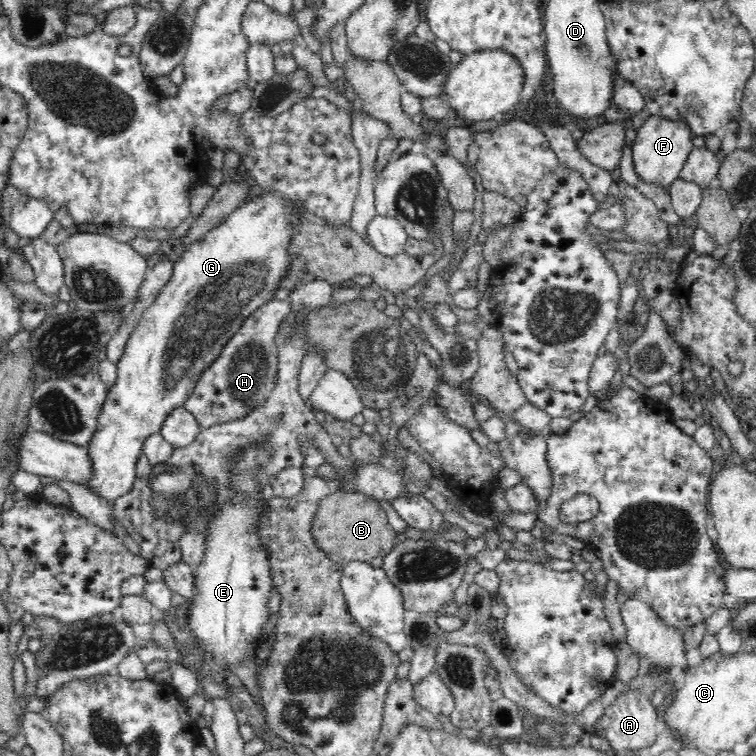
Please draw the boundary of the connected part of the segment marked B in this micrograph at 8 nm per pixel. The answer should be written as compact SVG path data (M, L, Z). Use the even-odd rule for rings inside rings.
M339 491L327 495L314 514L314 537L335 563L346 565L348 562L371 561L388 555L397 546L398 531L390 525L388 515L380 502L372 496L358 492Z

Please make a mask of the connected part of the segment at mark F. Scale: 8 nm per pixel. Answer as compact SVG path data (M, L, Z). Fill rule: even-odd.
M650 114L637 130L637 136L631 146L632 162L638 175L646 182L669 187L674 180L681 178L682 168L686 166L685 162L690 158L690 152L695 148L694 136L688 119L682 117L671 119Z

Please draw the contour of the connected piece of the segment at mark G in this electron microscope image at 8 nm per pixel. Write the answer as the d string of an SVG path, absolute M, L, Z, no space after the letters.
M264 191L264 194L240 205L224 222L209 230L201 239L188 244L182 256L175 259L172 278L159 292L156 300L144 309L138 326L126 342L124 356L117 364L118 380L109 389L98 431L87 447L95 465L90 488L100 497L114 502L130 493L138 474L138 460L145 455L146 442L154 434L161 433L170 413L185 406L202 374L214 364L222 354L222 348L244 326L246 319L261 306L274 300L282 280L292 270L293 240L305 220L302 215L305 209L304 204L282 197L276 191Z

